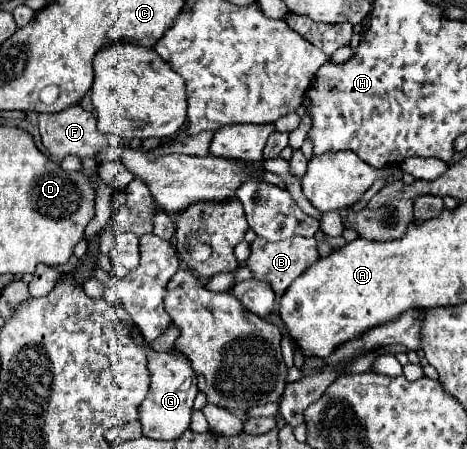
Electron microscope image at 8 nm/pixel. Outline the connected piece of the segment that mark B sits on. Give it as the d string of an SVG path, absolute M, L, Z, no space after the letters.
M257 237L251 243L251 257L247 261L247 267L251 269L255 279L267 281L273 287L275 295L281 297L287 291L287 287L297 277L301 277L317 259L319 259L319 251L317 251L317 241L313 237L293 237L283 241L265 241Z

